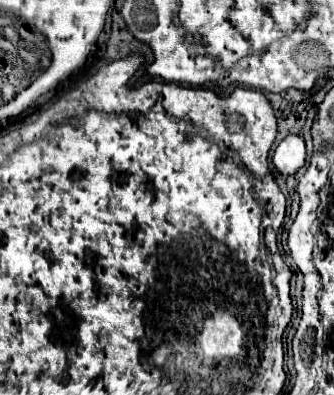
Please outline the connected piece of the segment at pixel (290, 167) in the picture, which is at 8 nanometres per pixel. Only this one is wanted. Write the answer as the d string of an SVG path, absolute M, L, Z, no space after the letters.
M299 135L285 137L273 155L275 169L281 175L289 177L295 175L303 167L303 163L305 163L305 141Z

